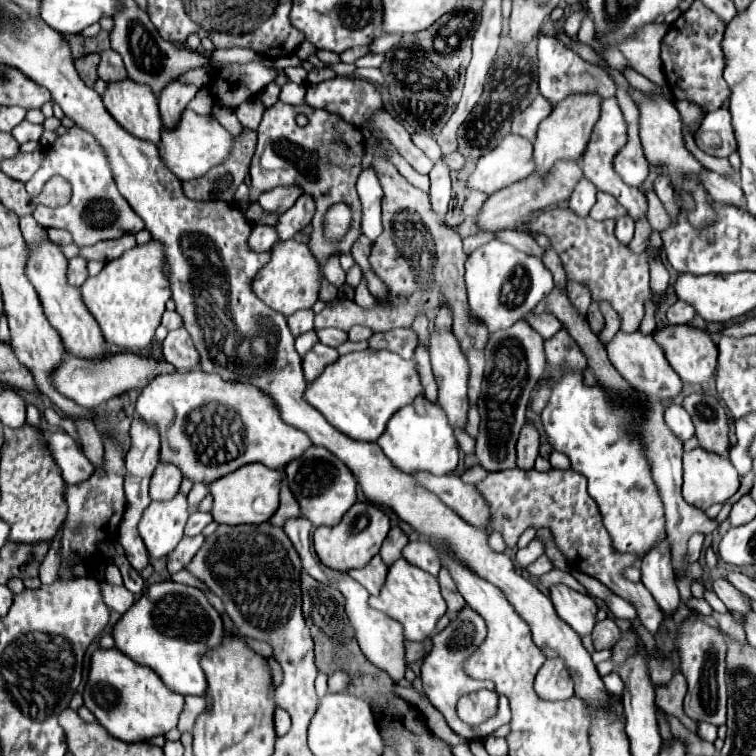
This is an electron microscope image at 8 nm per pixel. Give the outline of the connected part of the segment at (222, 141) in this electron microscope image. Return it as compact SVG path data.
M185 109L175 129L161 129L161 141L157 149L165 167L169 167L181 181L189 181L205 175L211 167L227 159L231 151L231 133L211 115L199 115L191 109Z

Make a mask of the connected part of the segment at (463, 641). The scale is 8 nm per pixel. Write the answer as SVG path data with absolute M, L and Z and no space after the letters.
M465 605L465 607L459 611L457 619L451 619L449 625L447 625L441 633L437 633L437 635L433 637L433 649L427 653L427 657L423 659L423 665L421 665L423 691L425 691L425 695L429 697L431 705L443 713L443 717L445 717L447 723L449 723L449 727L451 727L457 735L461 735L461 737L465 737L465 739L469 739L469 741L477 739L477 733L475 733L475 729L473 729L471 725L463 723L463 721L457 717L455 705L457 705L457 699L459 699L461 695L467 695L469 691L495 689L495 683L491 683L491 681L477 681L477 679L469 677L469 675L463 671L465 661L477 651L477 647L479 647L479 643L485 639L485 635L487 635L487 627L485 627L483 617L481 617L477 611L473 611L469 605Z

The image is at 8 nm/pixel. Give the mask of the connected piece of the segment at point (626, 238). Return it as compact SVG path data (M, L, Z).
M621 217L615 223L615 235L621 243L629 243L633 239L633 219L631 217Z

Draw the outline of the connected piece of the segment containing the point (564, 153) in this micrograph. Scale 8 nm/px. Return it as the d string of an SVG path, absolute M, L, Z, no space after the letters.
M583 91L583 93L567 95L563 101L559 101L553 107L553 111L539 123L537 139L533 143L535 145L533 157L539 173L547 173L555 165L555 161L561 161L561 159L579 161L583 157L583 151L591 135L591 127L599 119L599 105L601 105L601 97L597 93Z

